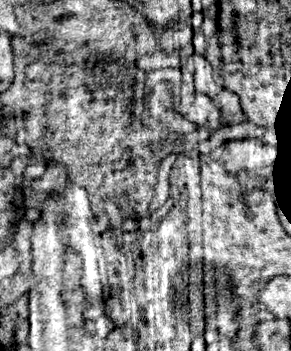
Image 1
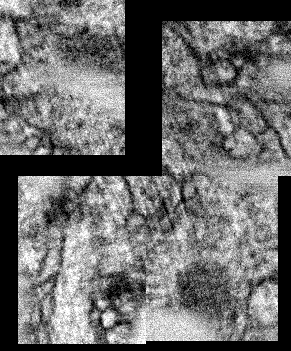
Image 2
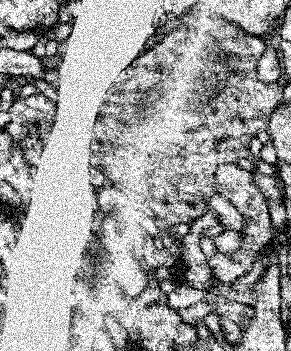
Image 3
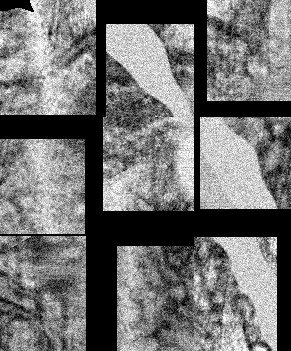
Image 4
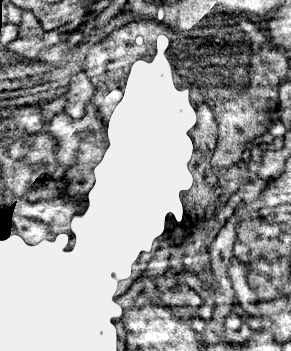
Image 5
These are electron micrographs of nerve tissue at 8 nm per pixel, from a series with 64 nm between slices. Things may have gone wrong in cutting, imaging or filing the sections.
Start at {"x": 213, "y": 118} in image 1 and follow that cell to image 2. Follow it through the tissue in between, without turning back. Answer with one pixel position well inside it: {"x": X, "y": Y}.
{"x": 243, "y": 145}

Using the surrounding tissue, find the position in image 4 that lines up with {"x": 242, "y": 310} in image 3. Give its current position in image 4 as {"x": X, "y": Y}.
{"x": 205, "y": 317}

